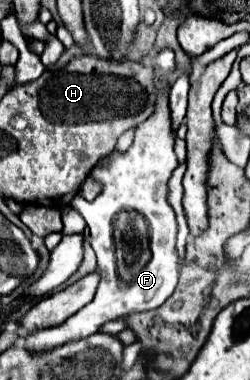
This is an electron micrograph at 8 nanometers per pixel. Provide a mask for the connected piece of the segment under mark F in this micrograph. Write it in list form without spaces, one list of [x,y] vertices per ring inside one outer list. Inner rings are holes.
[[[161,83],[157,87],[157,107],[155,113],[143,121],[135,129],[135,141],[123,157],[115,157],[111,165],[103,169],[93,169],[91,175],[101,181],[103,191],[95,201],[88,202],[79,194],[71,203],[71,207],[87,221],[89,227],[89,243],[97,253],[97,263],[101,271],[101,283],[91,303],[71,315],[67,321],[39,329],[25,339],[25,349],[29,353],[45,353],[55,347],[61,347],[71,341],[85,339],[97,333],[105,323],[129,317],[131,313],[151,311],[157,309],[167,301],[167,297],[177,287],[177,251],[175,251],[175,237],[177,237],[177,221],[171,205],[167,203],[167,181],[177,167],[177,157],[173,153],[175,135],[171,133],[171,117],[167,109],[167,91],[163,91]],[[121,211],[135,211],[145,221],[145,243],[141,237],[137,243],[129,243],[127,235],[115,225],[117,215]]]

